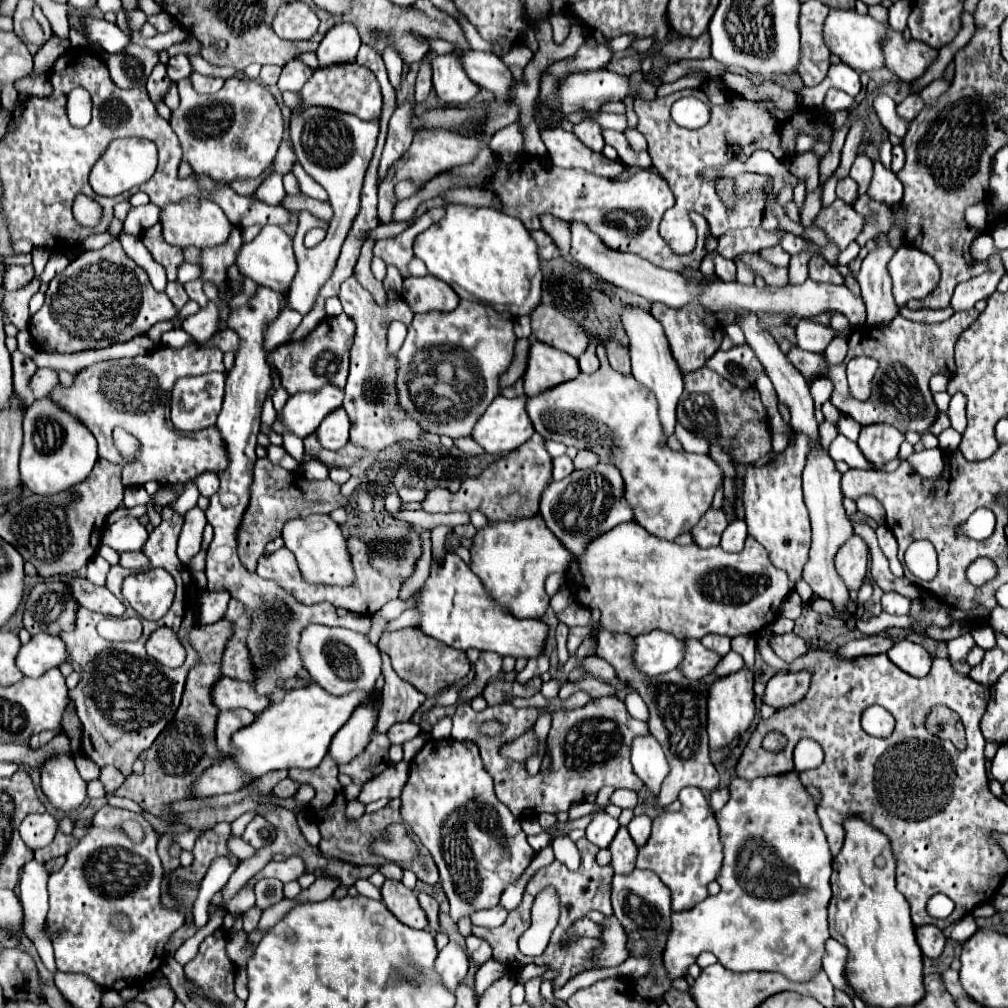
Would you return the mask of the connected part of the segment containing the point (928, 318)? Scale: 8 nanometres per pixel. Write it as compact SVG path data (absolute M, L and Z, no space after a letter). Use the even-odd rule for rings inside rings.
M901 308L901 316L911 320L911 322L921 322L921 324L939 324L945 322L953 316L953 308L943 308L943 310L909 310L909 308Z

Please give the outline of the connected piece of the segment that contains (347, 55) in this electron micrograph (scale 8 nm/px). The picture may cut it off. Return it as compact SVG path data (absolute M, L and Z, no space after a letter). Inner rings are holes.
M337 24L333 26L323 42L317 48L319 66L335 66L335 64L351 64L357 56L357 50L361 46L357 28L353 24Z

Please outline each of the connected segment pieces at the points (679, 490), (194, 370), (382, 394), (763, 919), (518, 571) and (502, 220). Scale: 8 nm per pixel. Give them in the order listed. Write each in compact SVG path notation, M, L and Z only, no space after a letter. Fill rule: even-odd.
M603 345L596 347L596 354L600 368L595 374L581 372L577 380L529 398L529 418L543 438L575 446L577 450L591 450L599 456L599 462L617 466L625 480L625 500L633 510L635 522L649 534L671 542L679 534L691 532L709 510L717 488L723 484L723 470L709 454L673 452L667 446L653 392L641 386L631 374L625 376L613 370ZM589 422L607 428L609 436L593 438Z
M195 342L179 350L159 346L149 354L129 360L121 358L93 364L75 376L71 388L63 388L59 384L51 392L51 398L67 412L81 418L81 422L93 432L99 442L99 458L123 466L123 486L143 486L149 480L161 484L177 484L189 482L205 470L223 472L229 464L225 442L215 426L201 432L177 432L167 418L169 392L175 380L181 376L199 376L207 372L225 372L221 350L201 348ZM115 426L125 428L141 442L141 450L135 462L123 462L123 458L117 454L111 438Z
M349 276L341 284L339 300L343 304L345 314L351 316L357 324L355 342L351 348L351 368L343 400L343 408L351 420L349 442L373 452L375 450L373 446L379 446L379 450L383 450L401 440L419 440L421 428L417 428L417 422L411 420L397 402L395 390L397 358L387 354L387 328L385 328L385 322L393 320L409 324L413 320L413 312L409 312L409 306L403 300L397 302L389 300L387 308L377 306L373 296L357 282L355 276Z
M781 774L781 776L769 776L769 778L755 778L755 780L743 780L743 778L733 778L731 786L731 798L729 802L719 810L715 812L715 818L717 818L717 824L719 824L719 830L721 830L721 838L723 838L723 846L725 846L725 860L723 860L723 868L721 868L721 874L717 878L717 882L721 884L721 892L717 896L709 896L707 900L703 900L701 904L697 904L695 908L691 910L685 910L685 912L673 912L671 920L673 920L673 928L671 928L671 934L669 934L669 940L667 940L667 946L665 946L665 952L663 952L663 960L665 960L665 968L669 972L671 978L679 978L679 976L685 976L687 974L687 968L695 962L695 958L703 952L703 950L709 950L717 956L717 960L733 970L733 972L749 972L749 970L765 970L765 972L781 972L785 976L789 976L789 980L797 980L797 982L805 982L805 980L811 980L815 976L817 970L821 970L821 960L823 960L823 952L825 952L825 940L829 938L829 928L827 928L827 906L829 906L829 900L831 900L831 886L829 886L829 878L831 878L831 852L829 852L829 846L827 846L827 840L825 840L825 832L821 830L819 826L819 820L817 820L817 812L815 812L815 802L813 798L805 792L805 788L799 784L797 780L797 774ZM747 842L757 842L755 846L747 848L747 854L749 858L745 858L745 888L739 886L739 880L737 880L737 874L735 874L735 866L737 866L737 860L739 860L739 854L741 854L741 846L747 844Z
M541 516L513 522L489 522L485 530L479 530L471 548L471 570L491 590L493 598L511 610L517 618L541 618L549 606L545 592L545 578L551 572L565 572L571 554L547 528Z
M449 204L447 216L417 236L413 252L435 278L447 282L459 298L483 302L495 312L527 316L541 304L543 270L537 244L513 216L493 208Z

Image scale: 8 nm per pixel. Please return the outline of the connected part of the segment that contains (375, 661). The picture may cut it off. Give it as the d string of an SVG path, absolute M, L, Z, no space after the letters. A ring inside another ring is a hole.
M309 624L301 632L299 654L303 666L307 668L313 682L331 692L333 696L341 696L353 690L371 690L375 688L375 680L381 674L381 654L375 644L369 642L367 636L347 630L347 628L331 628L321 624Z

